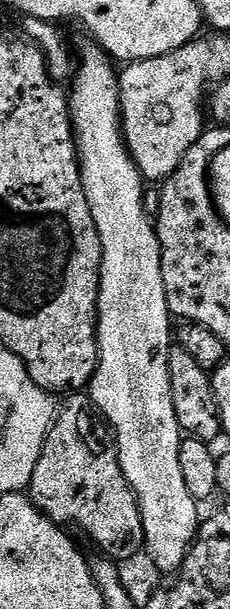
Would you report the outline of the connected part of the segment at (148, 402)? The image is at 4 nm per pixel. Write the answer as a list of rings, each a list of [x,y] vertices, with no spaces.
[[[89,44],[83,47],[82,57],[80,53],[80,64],[72,81],[74,95],[72,93],[70,97],[71,116],[75,122],[76,144],[82,166],[82,186],[102,244],[102,294],[99,297],[98,312],[99,365],[94,378],[90,380],[88,394],[98,404],[97,412],[108,422],[116,438],[116,460],[122,464],[124,475],[138,496],[146,536],[145,552],[150,552],[156,568],[174,575],[181,570],[191,547],[198,540],[200,501],[192,495],[186,482],[186,471],[182,467],[184,434],[176,419],[174,406],[174,373],[170,369],[172,314],[164,283],[162,244],[151,210],[150,213],[146,210],[147,186],[128,148],[122,125],[119,70],[114,70],[115,62],[111,54],[101,45]]]

